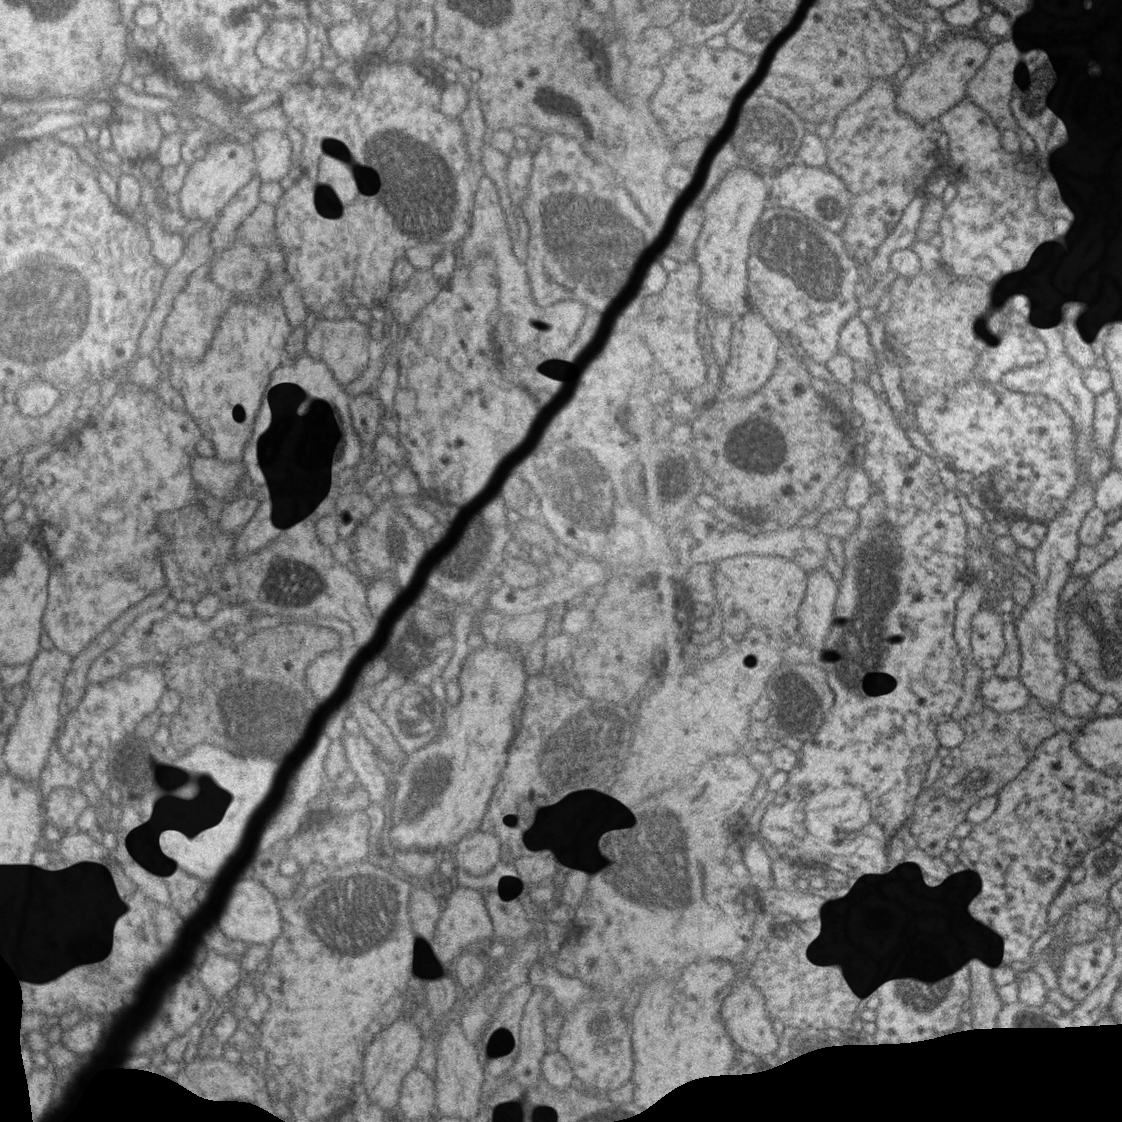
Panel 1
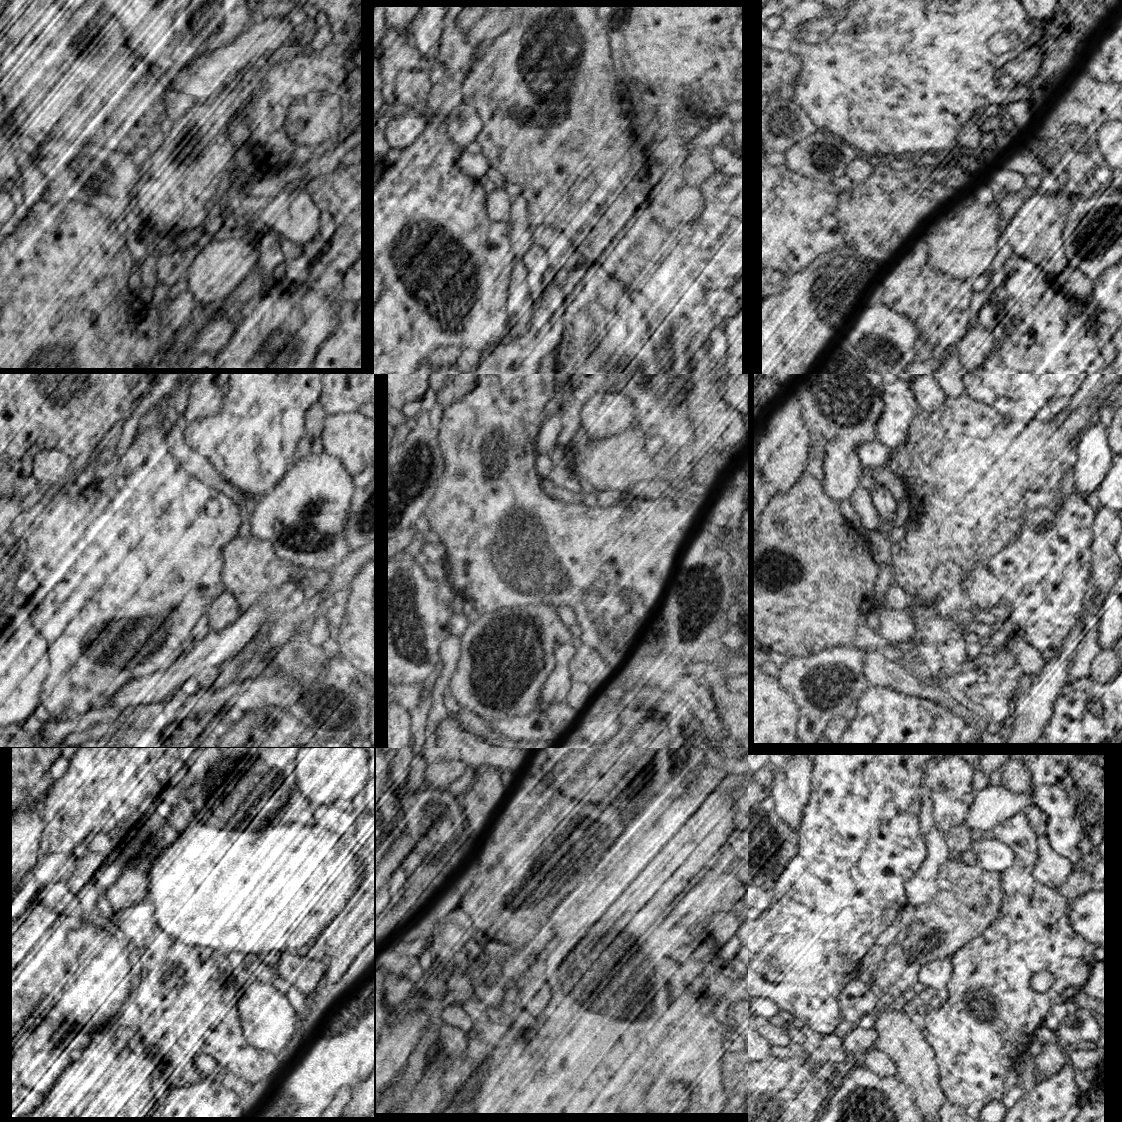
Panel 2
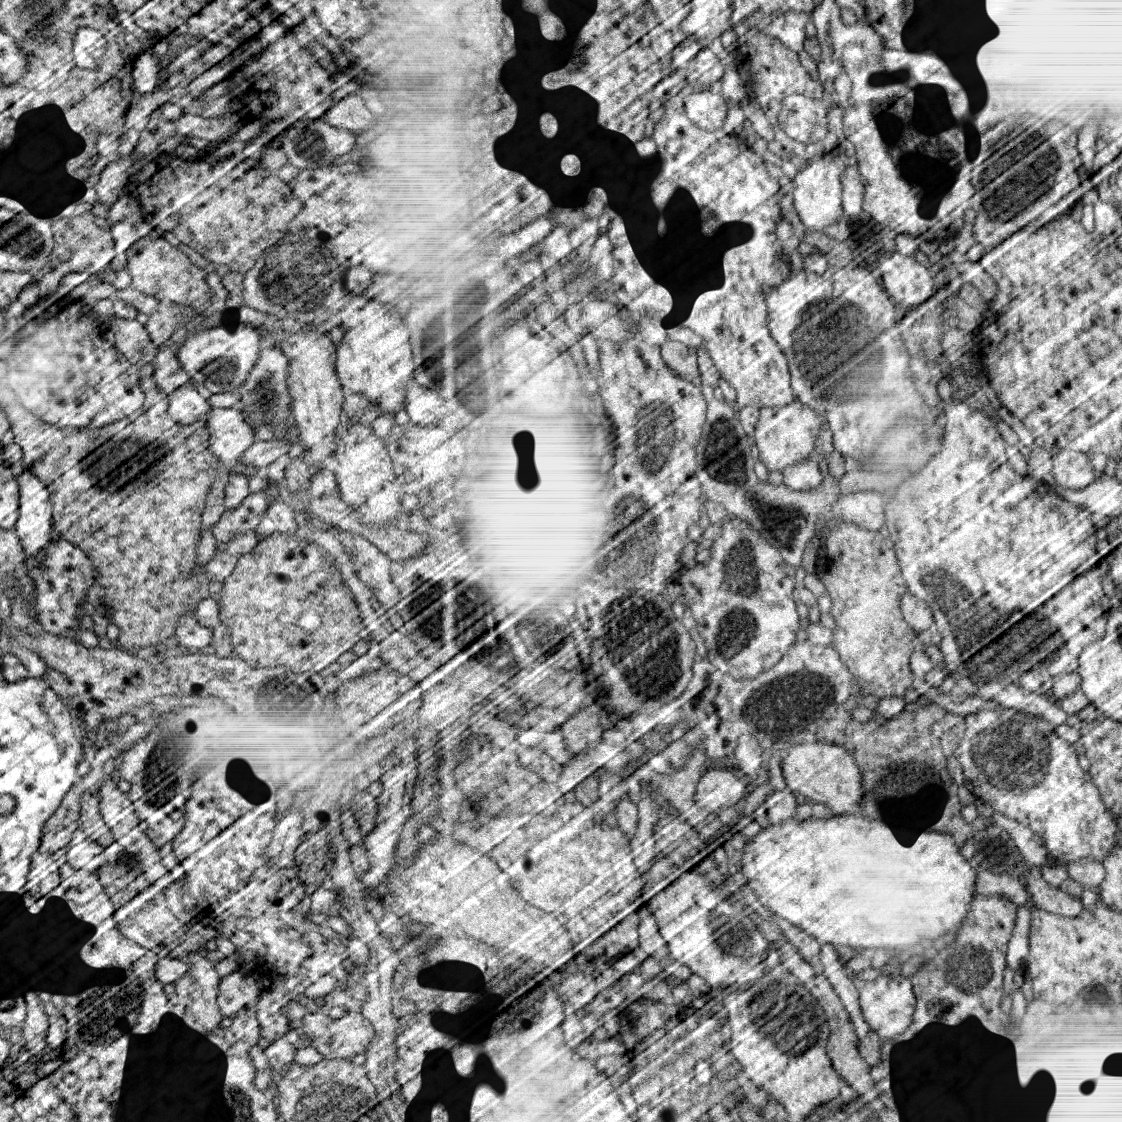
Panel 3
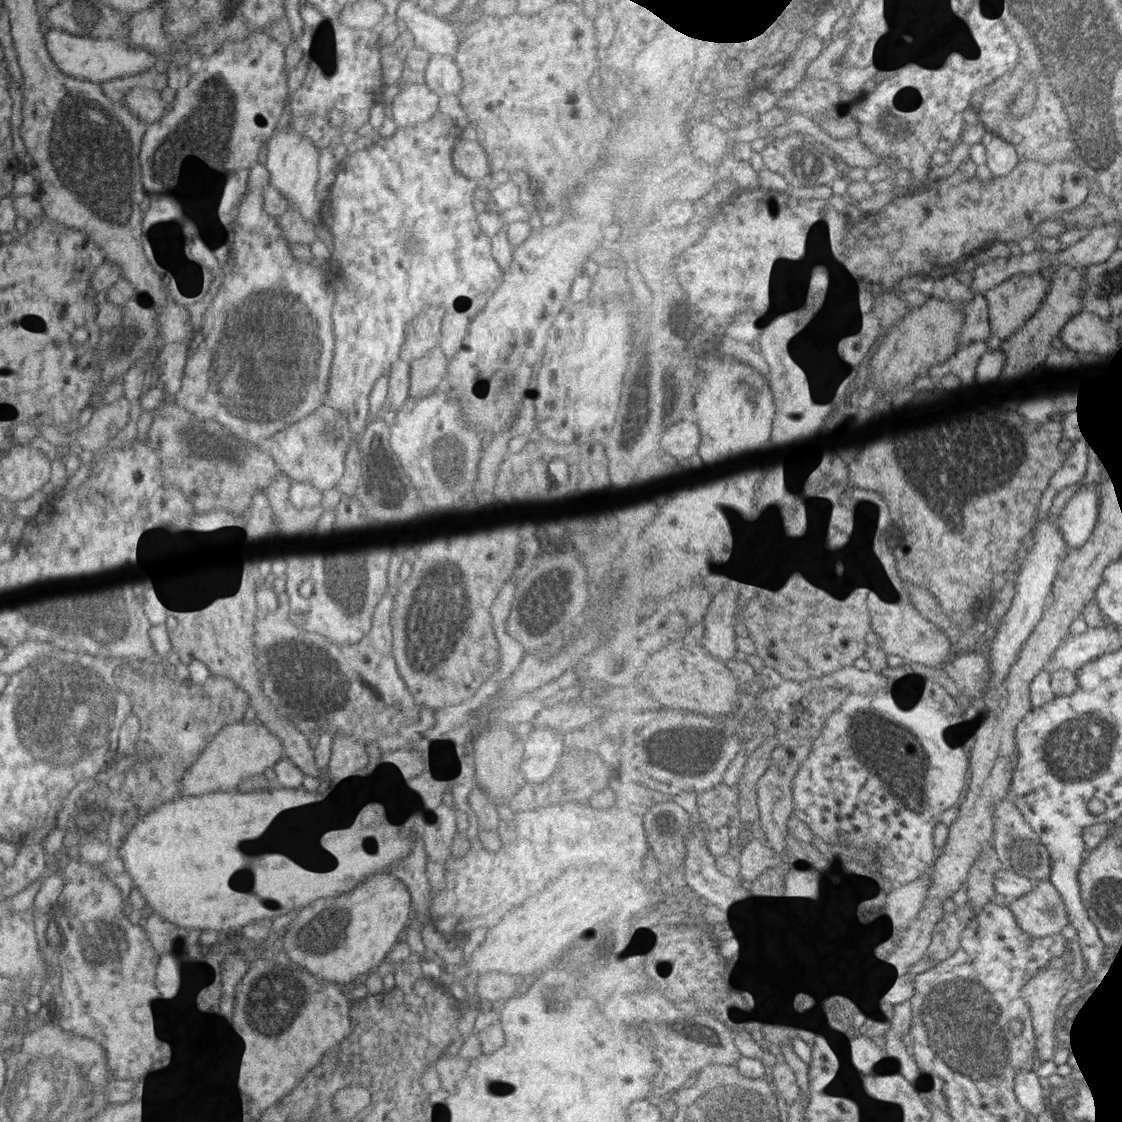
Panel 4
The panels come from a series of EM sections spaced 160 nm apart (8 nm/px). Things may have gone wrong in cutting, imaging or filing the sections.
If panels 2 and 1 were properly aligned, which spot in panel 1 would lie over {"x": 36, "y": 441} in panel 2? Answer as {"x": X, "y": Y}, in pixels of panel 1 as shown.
{"x": 16, "y": 380}

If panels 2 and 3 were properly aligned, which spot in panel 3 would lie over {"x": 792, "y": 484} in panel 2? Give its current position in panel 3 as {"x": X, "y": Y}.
{"x": 317, "y": 503}

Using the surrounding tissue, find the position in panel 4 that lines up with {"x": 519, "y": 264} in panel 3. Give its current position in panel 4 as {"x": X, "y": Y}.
{"x": 588, "y": 285}

